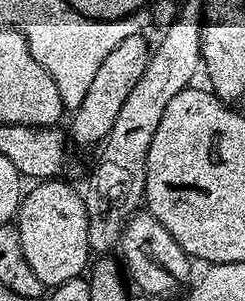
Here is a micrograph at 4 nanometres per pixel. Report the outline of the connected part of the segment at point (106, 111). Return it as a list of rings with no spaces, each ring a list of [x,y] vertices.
[[[140,33],[131,35],[122,41],[106,59],[99,64],[91,86],[87,88],[86,95],[80,106],[71,110],[72,129],[70,128],[70,141],[73,146],[93,145],[99,146],[110,135],[110,127],[114,127],[114,119],[118,119],[118,111],[122,111],[122,103],[126,103],[126,95],[134,91],[134,83],[142,79],[142,71],[146,71],[150,56],[148,37]]]

